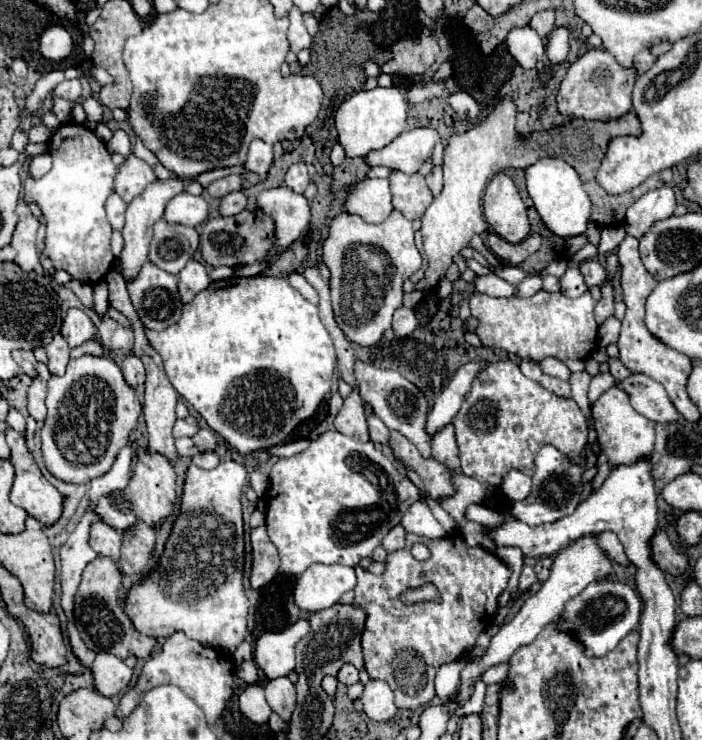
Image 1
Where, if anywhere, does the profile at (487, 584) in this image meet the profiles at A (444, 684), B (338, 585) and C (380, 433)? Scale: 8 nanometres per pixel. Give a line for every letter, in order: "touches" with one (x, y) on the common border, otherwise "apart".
A: touches (437, 671)
B: touches (356, 579)
C: apart

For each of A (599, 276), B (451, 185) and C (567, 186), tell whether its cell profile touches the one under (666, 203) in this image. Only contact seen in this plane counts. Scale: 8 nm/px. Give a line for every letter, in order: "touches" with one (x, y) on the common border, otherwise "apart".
A: apart
B: touches (641, 196)
C: apart

